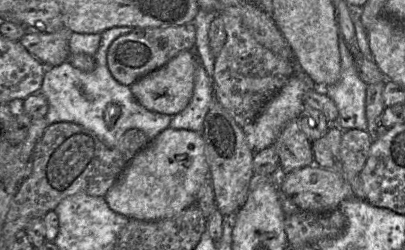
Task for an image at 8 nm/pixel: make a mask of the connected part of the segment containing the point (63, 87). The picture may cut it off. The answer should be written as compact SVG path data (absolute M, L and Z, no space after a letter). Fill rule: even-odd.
M113 27L101 33L99 48L93 56L96 67L93 72L83 72L68 61L55 67L47 67L39 92L48 100L49 108L45 116L48 124L72 122L92 131L106 146L115 147L126 131L139 129L147 137L154 139L170 126L172 116L147 110L138 103L130 86L122 85L111 75L107 64L107 52L113 41L121 35L130 33L135 28ZM109 105L119 107L119 115L113 126L105 122L105 112Z

